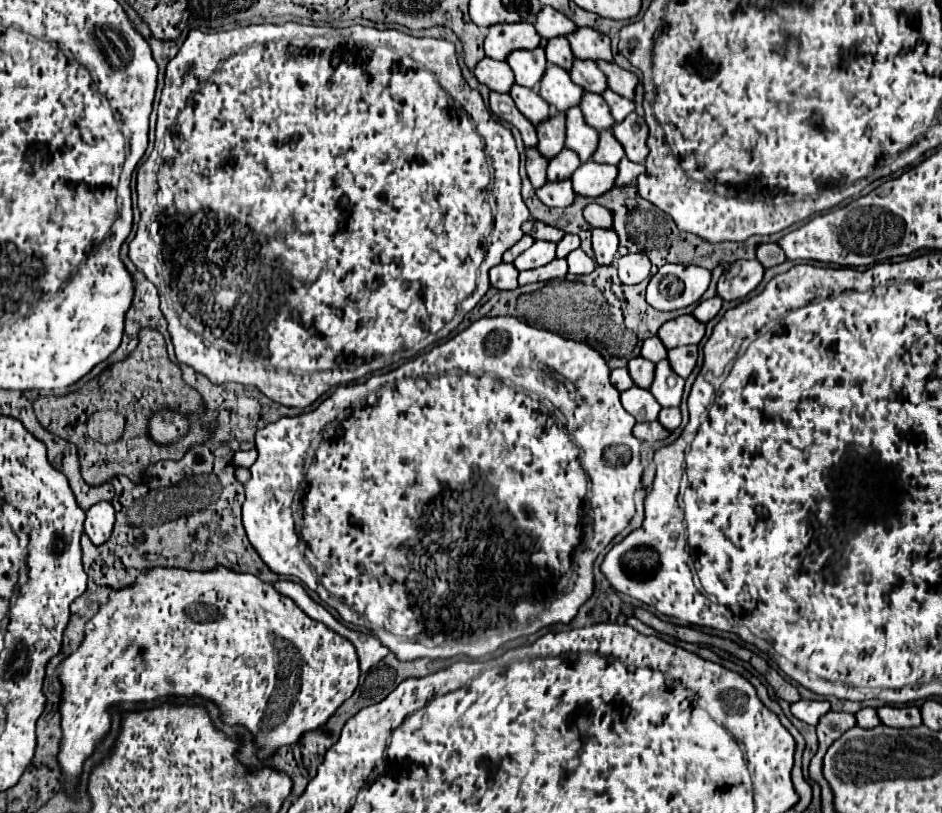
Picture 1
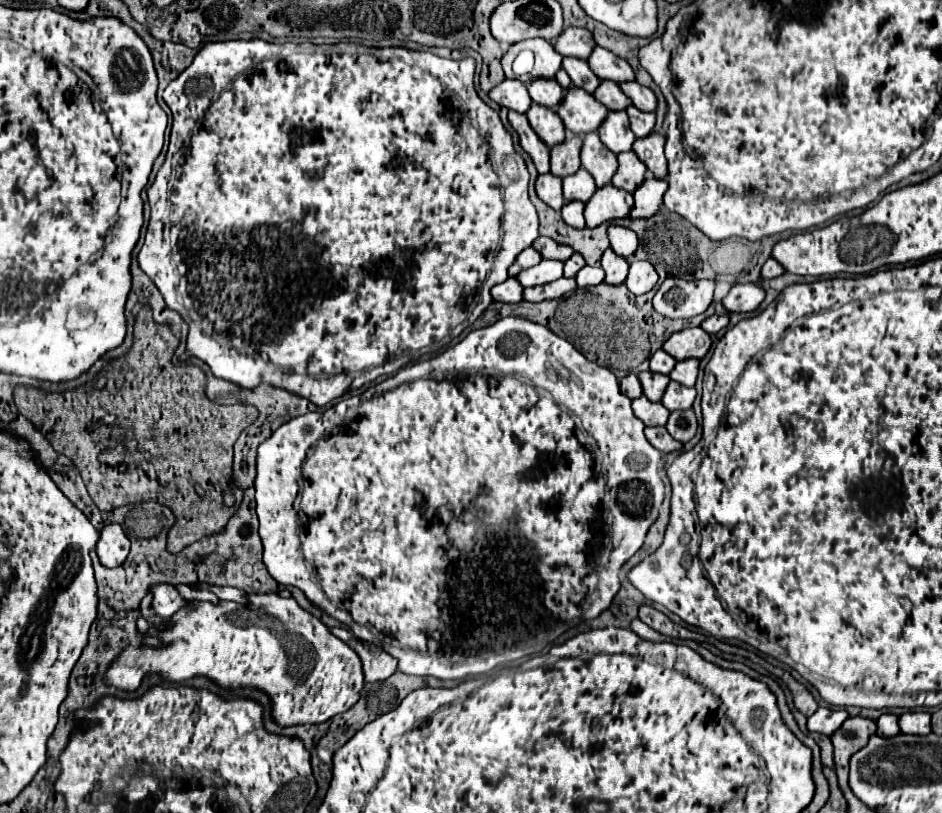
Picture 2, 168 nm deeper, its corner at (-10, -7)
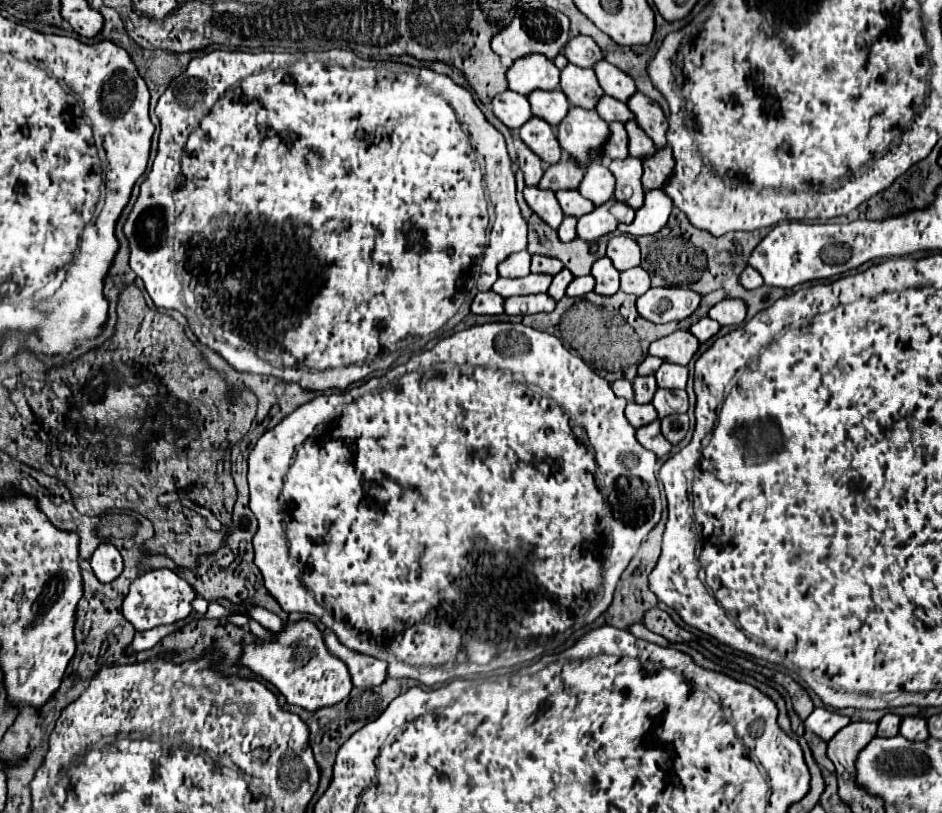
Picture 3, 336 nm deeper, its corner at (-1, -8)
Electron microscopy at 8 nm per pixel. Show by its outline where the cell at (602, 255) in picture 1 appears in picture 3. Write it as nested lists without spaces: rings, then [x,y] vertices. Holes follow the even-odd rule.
[[[603,256],[593,264],[591,274],[595,276],[597,284],[595,284],[595,292],[603,294],[603,296],[611,296],[619,290],[619,270],[615,270],[613,262]]]

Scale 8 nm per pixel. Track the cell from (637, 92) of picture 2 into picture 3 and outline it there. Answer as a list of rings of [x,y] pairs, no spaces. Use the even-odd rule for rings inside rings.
[[[635,92],[629,100],[627,106],[631,108],[631,112],[635,114],[637,124],[651,136],[651,140],[655,142],[655,146],[665,146],[665,132],[667,132],[667,118],[661,110],[661,106],[647,98],[641,92]]]

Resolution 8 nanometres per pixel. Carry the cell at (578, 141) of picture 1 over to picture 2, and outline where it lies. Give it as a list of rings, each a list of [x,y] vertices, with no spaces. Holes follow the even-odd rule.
[[[598,133],[584,135],[582,167],[594,177],[598,187],[610,185],[610,181],[618,169],[616,155],[610,149],[604,149],[604,143],[600,141]]]

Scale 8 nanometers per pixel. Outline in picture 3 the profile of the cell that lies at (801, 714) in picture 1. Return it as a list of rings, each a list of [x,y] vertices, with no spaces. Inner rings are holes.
[[[815,708],[809,718],[805,720],[805,728],[815,732],[819,738],[823,738],[825,742],[829,742],[843,726],[849,724],[849,718],[847,716],[841,716],[841,714],[835,714],[835,712],[829,712],[825,708]]]

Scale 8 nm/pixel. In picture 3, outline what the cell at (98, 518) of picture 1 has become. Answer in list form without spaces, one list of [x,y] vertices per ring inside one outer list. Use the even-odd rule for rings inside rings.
[[[111,542],[99,544],[91,556],[91,568],[101,582],[111,582],[123,570],[123,560],[119,550]]]

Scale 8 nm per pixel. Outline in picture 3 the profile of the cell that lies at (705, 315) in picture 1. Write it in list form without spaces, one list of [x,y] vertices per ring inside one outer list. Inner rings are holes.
[[[701,318],[697,324],[693,324],[691,328],[689,328],[689,332],[699,340],[699,342],[705,342],[705,340],[709,340],[709,338],[713,338],[717,332],[719,332],[719,322],[715,322],[715,320],[711,320],[711,318]]]

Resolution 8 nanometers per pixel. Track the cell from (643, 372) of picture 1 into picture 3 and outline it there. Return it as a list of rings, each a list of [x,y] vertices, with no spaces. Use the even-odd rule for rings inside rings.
[[[637,376],[633,380],[633,390],[635,390],[635,402],[649,404],[653,400],[655,390],[657,390],[655,376]]]

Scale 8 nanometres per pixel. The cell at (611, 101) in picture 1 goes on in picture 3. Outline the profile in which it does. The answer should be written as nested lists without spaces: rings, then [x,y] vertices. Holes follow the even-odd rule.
[[[635,120],[625,122],[625,130],[629,134],[629,154],[635,158],[645,158],[647,154],[651,154],[651,150],[655,150],[655,144],[651,142],[651,138],[647,134],[643,134],[643,130],[639,128],[639,124]]]

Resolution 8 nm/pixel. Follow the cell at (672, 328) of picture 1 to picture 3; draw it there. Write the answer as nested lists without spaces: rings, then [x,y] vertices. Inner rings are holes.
[[[677,330],[665,338],[651,342],[649,354],[659,356],[665,362],[687,366],[689,360],[693,358],[693,354],[697,352],[697,348],[699,348],[699,340],[691,332]]]

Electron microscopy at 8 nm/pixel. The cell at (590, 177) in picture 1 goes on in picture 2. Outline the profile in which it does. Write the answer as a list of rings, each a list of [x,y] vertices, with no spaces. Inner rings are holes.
[[[606,185],[594,193],[594,197],[586,203],[586,227],[594,229],[606,221],[626,219],[632,211],[632,195],[616,189],[614,185]]]

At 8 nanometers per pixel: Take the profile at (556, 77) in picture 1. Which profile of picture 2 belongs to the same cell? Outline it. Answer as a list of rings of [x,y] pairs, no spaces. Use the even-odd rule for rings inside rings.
[[[572,87],[566,91],[566,97],[558,107],[558,115],[570,133],[586,135],[598,131],[608,115],[608,109],[584,89]]]

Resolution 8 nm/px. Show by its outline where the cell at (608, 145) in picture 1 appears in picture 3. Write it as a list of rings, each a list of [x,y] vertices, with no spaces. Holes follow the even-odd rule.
[[[625,158],[625,160],[613,160],[609,164],[609,170],[613,172],[617,184],[615,184],[615,200],[629,204],[631,208],[639,208],[643,204],[643,186],[641,186],[641,174],[643,166],[639,158]]]

